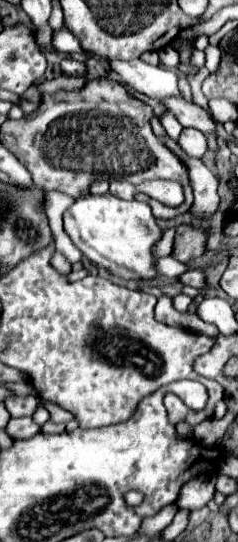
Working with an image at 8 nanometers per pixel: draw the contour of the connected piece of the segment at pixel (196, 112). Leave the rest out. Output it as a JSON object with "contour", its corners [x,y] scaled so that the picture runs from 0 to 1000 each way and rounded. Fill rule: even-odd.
{"contour":[[[710,177],[710,181],[676,181],[668,192],[693,203],[718,203],[735,210],[735,218],[769,229],[769,232],[803,232],[828,236],[845,244],[887,244],[903,247],[903,229],[878,207],[861,207],[845,196],[828,192],[794,192],[752,177]]]}

